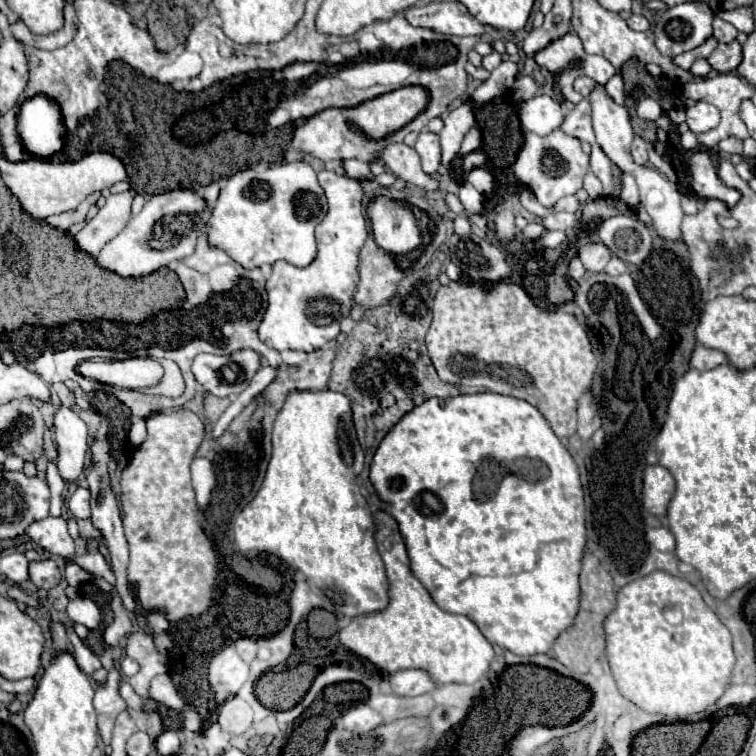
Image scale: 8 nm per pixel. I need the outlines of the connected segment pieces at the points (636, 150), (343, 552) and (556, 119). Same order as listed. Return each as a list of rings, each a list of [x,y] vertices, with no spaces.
[[[635,137],[633,147],[631,147],[631,155],[633,155],[635,163],[647,165],[647,161],[649,161],[649,157],[647,157],[647,143],[641,137]]]
[[[293,389],[273,423],[273,455],[263,485],[235,519],[235,543],[241,553],[261,551],[277,555],[291,567],[303,571],[309,587],[329,597],[333,611],[347,617],[379,611],[387,605],[387,577],[373,539],[373,515],[355,483],[355,477],[363,469],[363,461],[365,457],[357,441],[347,395],[331,389]]]
[[[537,95],[525,101],[519,109],[521,125],[537,135],[549,135],[563,123],[563,109],[561,103],[551,99],[549,95]]]

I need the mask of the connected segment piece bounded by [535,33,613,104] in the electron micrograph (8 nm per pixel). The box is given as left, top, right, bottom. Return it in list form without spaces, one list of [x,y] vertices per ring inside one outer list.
[[[567,33],[563,37],[551,41],[545,49],[541,49],[539,53],[535,53],[535,61],[541,67],[549,69],[555,75],[555,81],[561,87],[563,97],[565,97],[565,100],[569,100],[574,104],[582,100],[582,95],[573,89],[573,81],[579,75],[587,75],[587,77],[595,79],[597,83],[601,83],[601,85],[605,85],[611,79],[611,75],[613,75],[613,65],[605,57],[601,57],[601,55],[589,55],[589,53],[585,53],[583,51],[583,45],[581,45],[581,41],[579,41],[579,37],[575,33]]]

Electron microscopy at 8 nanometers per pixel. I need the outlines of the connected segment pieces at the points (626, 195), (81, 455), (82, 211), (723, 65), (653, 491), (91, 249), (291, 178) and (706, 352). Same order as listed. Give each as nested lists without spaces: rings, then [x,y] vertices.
[[[623,175],[621,179],[621,195],[619,195],[629,207],[635,207],[639,203],[639,191],[637,191],[637,183],[633,179],[633,175]]]
[[[63,403],[55,411],[56,467],[65,483],[73,483],[84,469],[88,453],[87,427],[81,417]]]
[[[85,201],[85,205],[81,205],[79,209],[75,209],[75,211],[67,211],[67,213],[61,213],[61,215],[53,215],[53,217],[47,217],[47,223],[51,223],[53,227],[57,227],[57,229],[69,229],[71,225],[75,225],[77,221],[81,221],[81,219],[85,219],[85,215],[87,215],[87,209],[89,209],[89,201]]]
[[[735,39],[735,41],[727,43],[727,45],[725,43],[717,45],[717,49],[707,57],[707,61],[719,73],[735,71],[737,65],[741,63],[741,43]]]
[[[647,465],[643,471],[643,507],[655,517],[667,513],[667,505],[675,491],[675,479],[661,465]]]
[[[117,193],[109,195],[105,205],[97,211],[97,215],[83,227],[77,235],[75,241],[79,249],[87,251],[89,255],[97,257],[99,251],[123,231],[123,227],[131,219],[131,193]]]
[[[293,161],[293,163],[271,163],[267,167],[249,167],[239,171],[227,179],[223,185],[213,215],[209,219],[209,243],[213,247],[225,249],[239,265],[245,269],[255,269],[261,265],[273,265],[275,261],[287,261],[295,267],[307,267],[313,263],[317,255],[315,245],[315,227],[323,219],[327,211],[327,199],[317,183],[317,173],[309,163]]]
[[[703,345],[695,347],[695,351],[691,355],[691,361],[689,361],[689,365],[693,369],[713,369],[713,367],[723,365],[723,363],[727,363],[727,359],[725,359],[723,353],[715,351],[715,349],[707,349]]]

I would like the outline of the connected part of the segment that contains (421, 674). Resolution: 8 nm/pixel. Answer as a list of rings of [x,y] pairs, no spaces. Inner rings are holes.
[[[419,669],[397,671],[389,677],[389,681],[391,681],[393,693],[399,697],[415,697],[435,689],[435,681],[429,677],[429,673]]]

